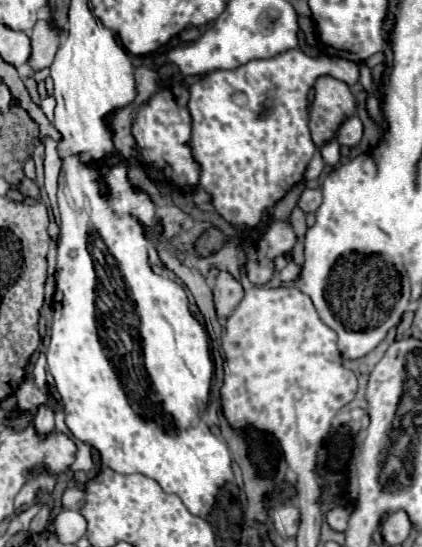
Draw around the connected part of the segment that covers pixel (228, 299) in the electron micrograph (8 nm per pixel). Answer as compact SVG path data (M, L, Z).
M221 272L217 276L217 286L213 290L215 296L215 308L217 308L217 316L229 316L239 300L243 300L243 284L229 272Z

